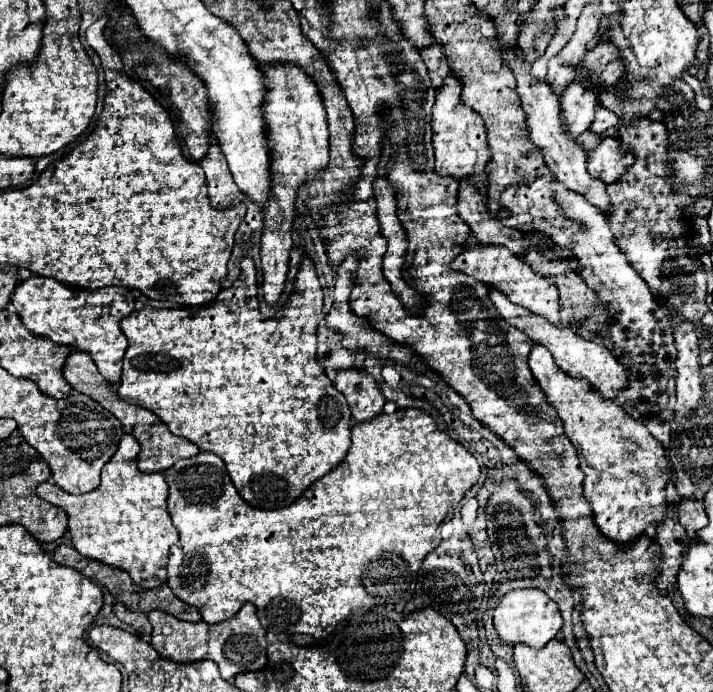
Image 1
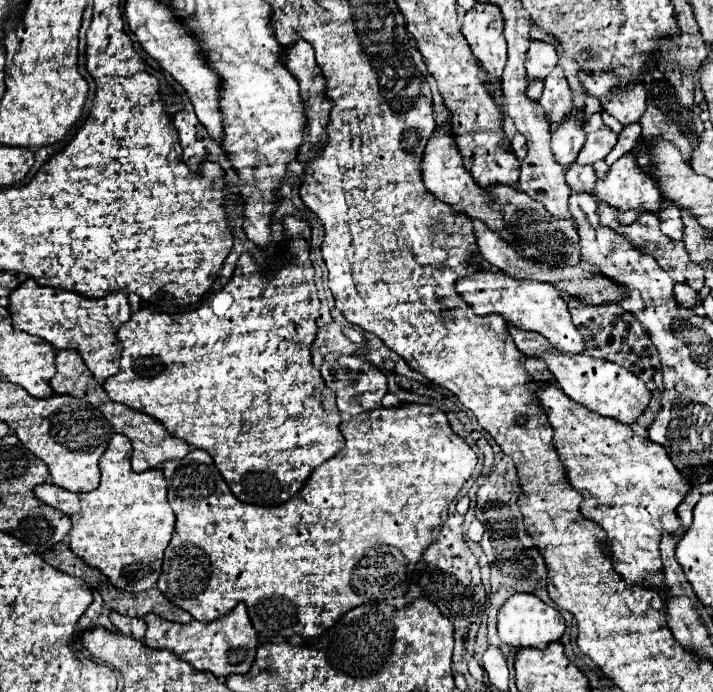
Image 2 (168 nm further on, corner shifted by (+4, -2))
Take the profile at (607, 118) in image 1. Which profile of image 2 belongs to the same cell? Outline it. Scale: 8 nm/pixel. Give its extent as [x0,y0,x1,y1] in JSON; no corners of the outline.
[577,126,617,164]

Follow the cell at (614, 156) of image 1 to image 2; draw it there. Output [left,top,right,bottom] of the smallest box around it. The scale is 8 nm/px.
[593,152,661,212]

